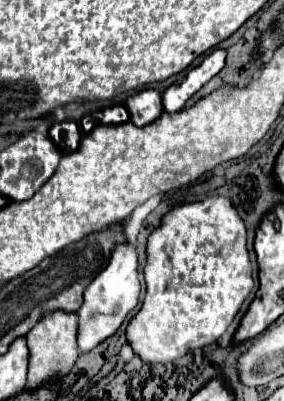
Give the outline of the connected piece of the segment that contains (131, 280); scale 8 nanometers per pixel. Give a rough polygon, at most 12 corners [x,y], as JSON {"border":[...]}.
{"border":[[116,245],[84,289],[78,349],[92,351],[138,305],[136,247]]}

